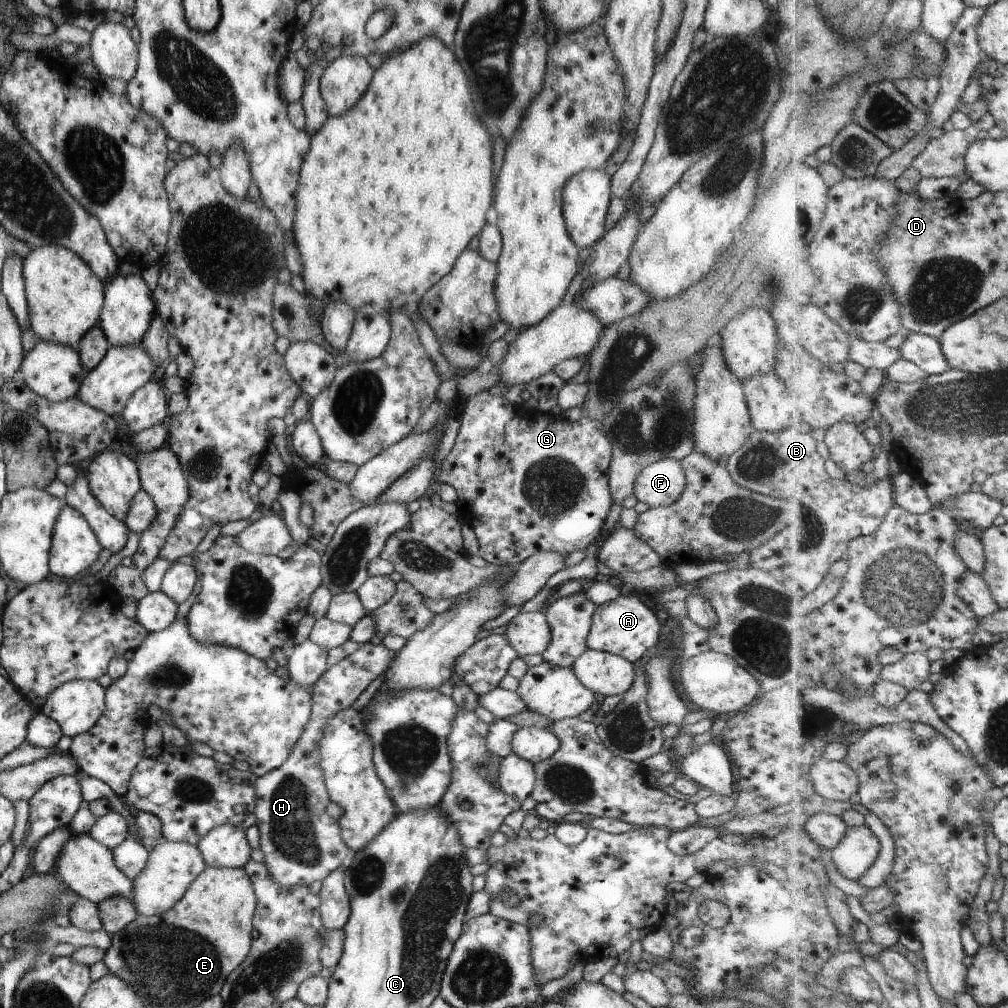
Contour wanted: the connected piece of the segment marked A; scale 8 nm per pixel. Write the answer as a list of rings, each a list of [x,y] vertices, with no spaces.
[[[617,595],[613,600],[596,605],[586,636],[586,648],[620,656],[630,663],[657,644],[661,626],[655,614],[637,597]]]

